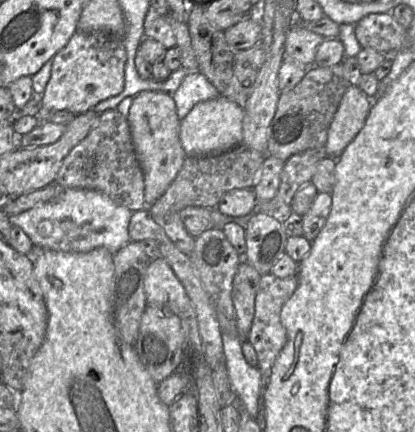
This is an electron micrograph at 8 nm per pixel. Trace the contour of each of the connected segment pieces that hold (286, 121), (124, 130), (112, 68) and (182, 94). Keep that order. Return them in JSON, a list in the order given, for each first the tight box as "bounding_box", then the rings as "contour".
[{"bounding_box":[267,62,351,162],"contour":[[[343,62],[330,67],[317,67],[314,65],[308,67],[304,77],[298,84],[279,95],[276,112],[269,126],[267,154],[286,162],[292,155],[306,150],[324,151],[329,126],[349,85],[351,84],[345,78]]]},{"bounding_box":[55,109,148,213],"contour":[[[116,109],[99,113],[97,123],[88,135],[79,142],[63,159],[55,182],[60,188],[97,190],[108,196],[114,203],[126,207],[132,213],[148,209],[144,200],[144,175],[132,143],[127,119]]]},{"bounding_box":[35,31,126,122],"contour":[[[77,31],[52,58],[51,76],[42,93],[41,108],[35,116],[38,122],[48,121],[50,115],[59,110],[68,110],[75,115],[85,113],[99,102],[121,93],[126,60],[123,39],[106,33]]]},{"bounding_box":[173,72,219,121],"contour":[[[201,72],[187,73],[173,94],[178,119],[181,121],[197,103],[219,95],[217,89]]]}]

